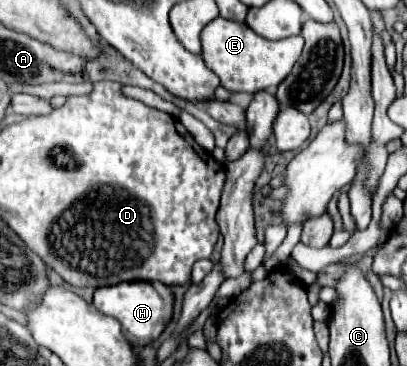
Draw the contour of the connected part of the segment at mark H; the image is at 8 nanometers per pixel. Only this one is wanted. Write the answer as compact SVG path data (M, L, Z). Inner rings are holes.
M119 283L115 287L99 287L93 295L93 307L107 315L113 317L121 323L121 331L125 339L131 345L149 345L153 343L165 329L165 325L171 319L173 313L173 293L171 287L163 283Z

